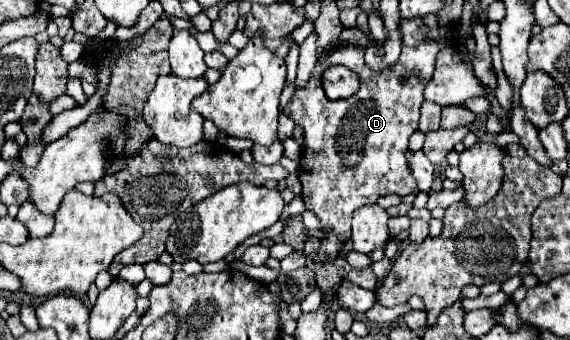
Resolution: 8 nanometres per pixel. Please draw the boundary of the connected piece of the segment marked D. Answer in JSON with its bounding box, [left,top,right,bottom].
[283,18,453,260]

